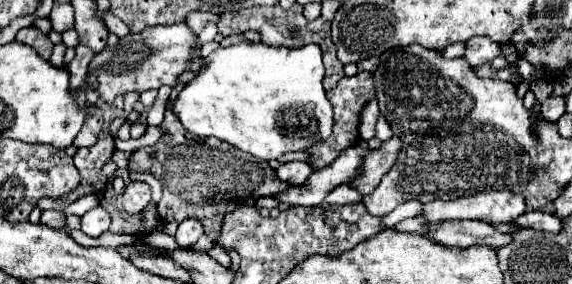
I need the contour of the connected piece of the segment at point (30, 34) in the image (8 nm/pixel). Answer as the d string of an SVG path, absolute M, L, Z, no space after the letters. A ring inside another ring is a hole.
M35 27L21 29L21 31L17 33L17 41L35 47L35 51L37 51L43 59L49 59L51 53L53 53L53 43L49 41L49 37L47 37L43 31L35 29Z

